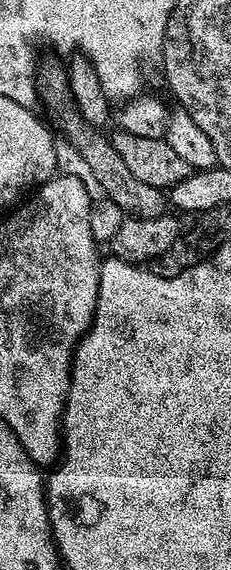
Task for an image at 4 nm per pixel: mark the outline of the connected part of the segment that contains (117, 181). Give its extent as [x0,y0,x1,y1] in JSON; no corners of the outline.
[36,61,167,218]

